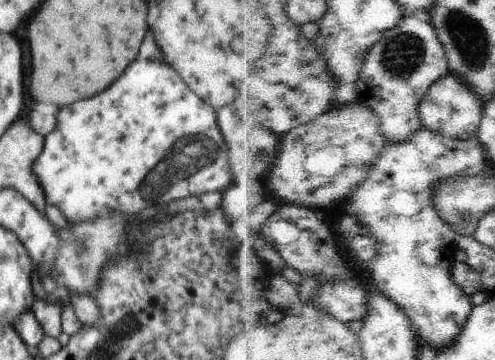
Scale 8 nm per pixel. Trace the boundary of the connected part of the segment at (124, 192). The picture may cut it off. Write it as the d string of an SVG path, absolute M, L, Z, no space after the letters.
M157 59L133 61L107 91L85 101L75 101L59 111L57 129L45 137L45 147L33 163L33 173L41 181L46 203L57 205L68 223L79 223L95 221L99 213L115 207L119 213L133 215L147 207L169 204L188 195L209 191L221 194L231 187L234 177L213 109L189 91L169 65Z

